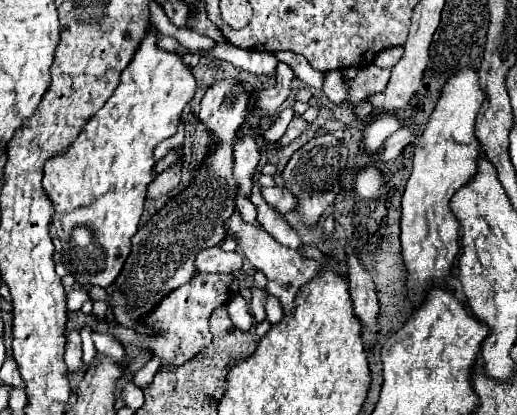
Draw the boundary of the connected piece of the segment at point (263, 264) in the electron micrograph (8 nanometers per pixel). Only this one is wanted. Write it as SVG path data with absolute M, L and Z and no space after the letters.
M232 214L230 220L226 222L228 226L228 232L230 236L236 236L236 242L242 246L242 252L244 256L252 262L252 266L260 272L264 272L264 276L268 278L268 286L266 290L276 296L280 300L280 306L284 312L292 312L294 310L294 300L298 296L298 290L304 286L304 282L310 282L314 276L318 276L318 272L322 270L320 262L312 260L312 258L306 258L304 254L300 254L298 250L294 248L288 248L288 246L282 246L280 242L276 242L266 230L262 230L260 226L252 226L252 224L246 224L240 214Z

